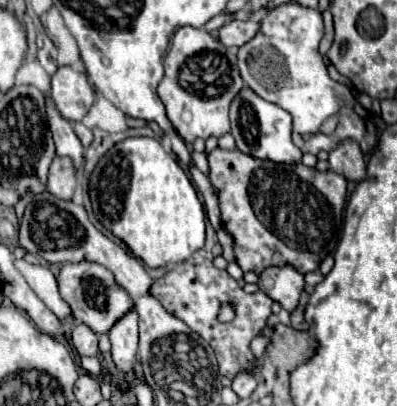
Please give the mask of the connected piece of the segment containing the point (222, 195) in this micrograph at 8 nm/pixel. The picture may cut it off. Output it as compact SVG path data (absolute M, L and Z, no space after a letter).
M221 148L207 152L207 162L209 162L207 178L219 198L221 222L223 228L233 236L235 260L243 268L243 272L251 270L255 274L261 274L265 268L285 266L287 262L297 272L307 274L317 270L327 254L335 252L343 228L343 208L347 198L345 176L333 170L319 172L317 168L309 168L301 162L277 164L271 160L253 158L239 150L221 150Z

